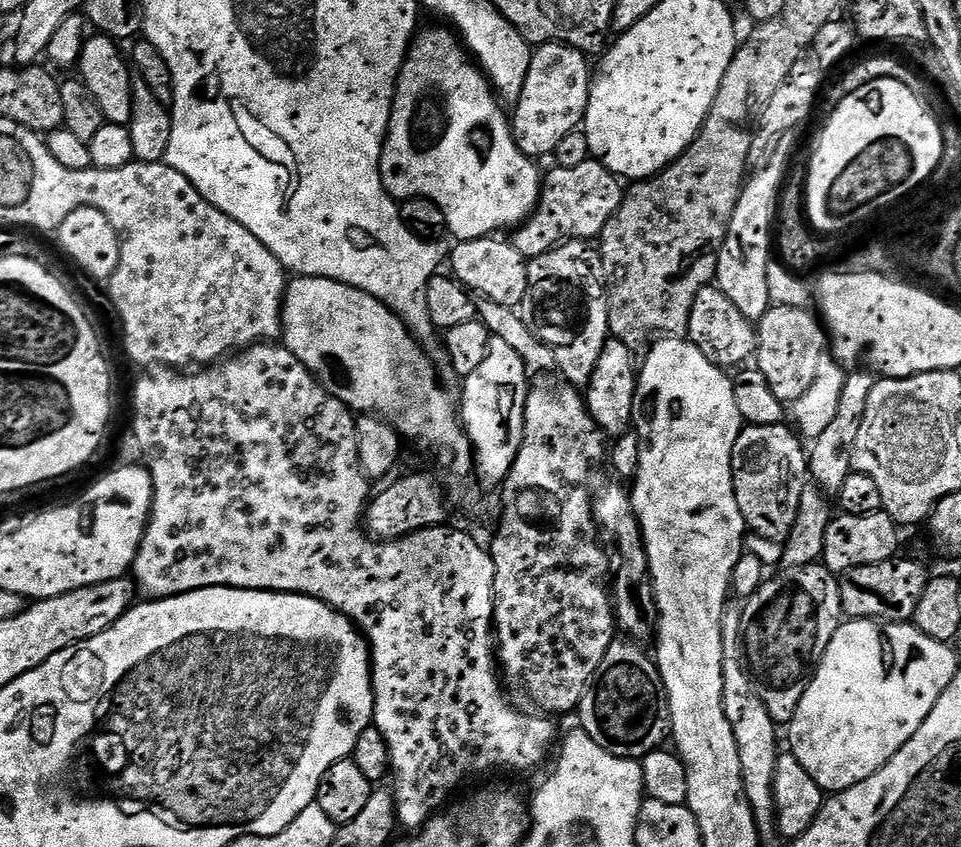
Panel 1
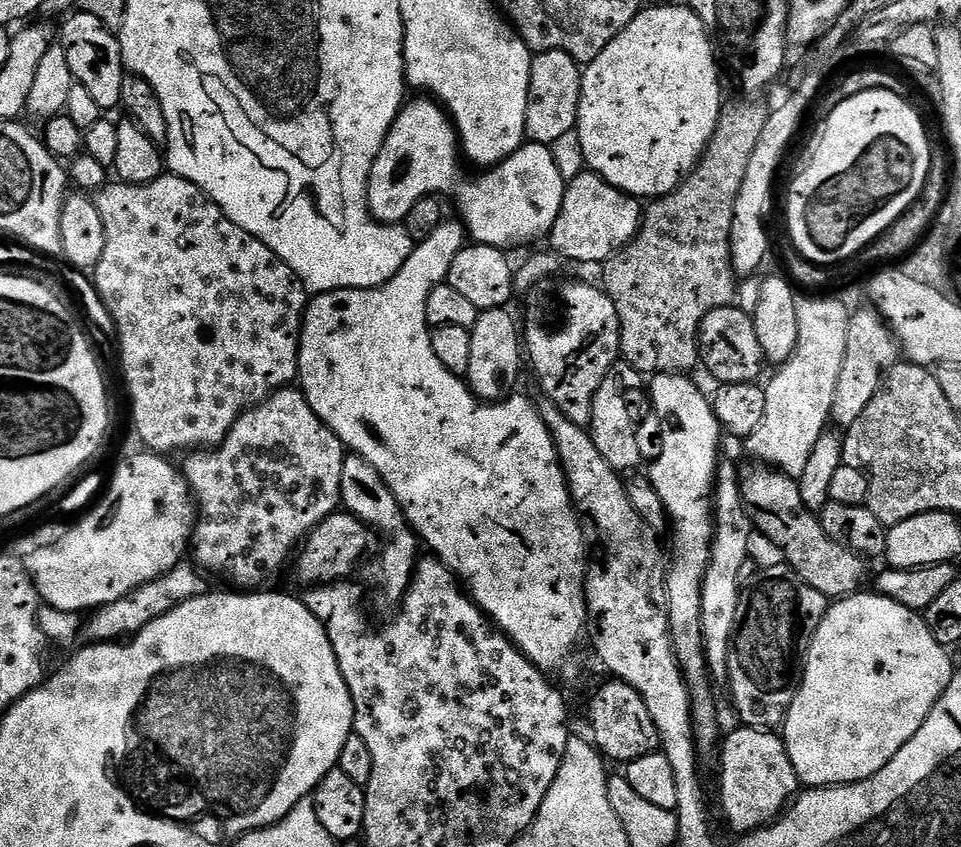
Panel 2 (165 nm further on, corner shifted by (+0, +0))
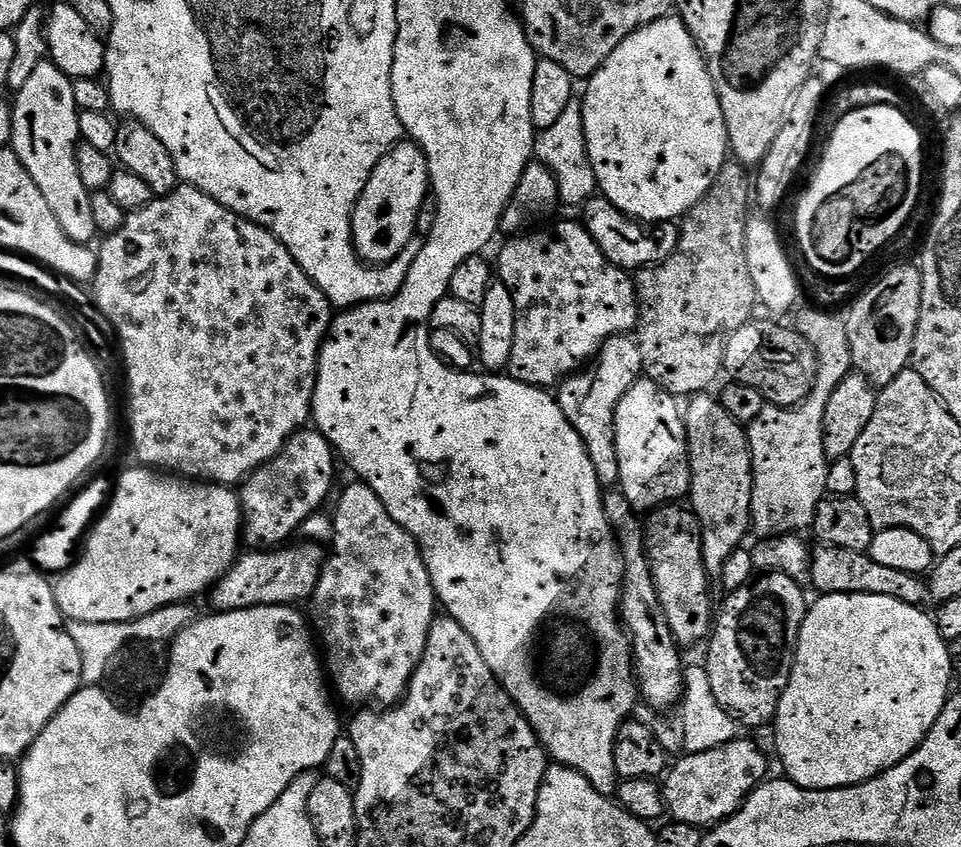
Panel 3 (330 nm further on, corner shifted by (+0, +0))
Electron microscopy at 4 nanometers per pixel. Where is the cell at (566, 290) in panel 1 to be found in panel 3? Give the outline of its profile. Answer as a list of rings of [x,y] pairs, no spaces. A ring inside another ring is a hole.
[[[631,335],[612,336],[596,353],[594,359],[583,370],[577,370],[564,377],[555,389],[554,395],[566,422],[578,430],[578,438],[590,454],[590,463],[598,474],[601,485],[616,486],[620,483],[618,474],[618,450],[614,446],[614,414],[622,394],[644,376],[642,350]]]

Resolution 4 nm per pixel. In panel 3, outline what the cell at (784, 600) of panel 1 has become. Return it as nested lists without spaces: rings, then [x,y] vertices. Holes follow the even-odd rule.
[[[765,571],[740,589],[727,593],[724,596],[724,609],[715,613],[710,639],[707,641],[708,660],[705,659],[702,665],[709,675],[714,697],[741,729],[764,728],[767,724],[769,727],[775,721],[778,702],[790,682],[802,622],[810,607],[809,597],[804,597],[800,588],[803,588],[801,581],[788,577],[782,571]]]

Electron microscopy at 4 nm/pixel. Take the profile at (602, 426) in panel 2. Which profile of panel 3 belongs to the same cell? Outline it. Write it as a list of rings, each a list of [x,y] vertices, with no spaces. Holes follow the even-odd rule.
[[[641,378],[622,394],[614,414],[614,446],[618,450],[619,491],[624,493],[637,513],[680,502],[692,491],[692,467],[688,461],[688,437],[684,434],[684,417],[677,397],[658,386],[658,382]]]

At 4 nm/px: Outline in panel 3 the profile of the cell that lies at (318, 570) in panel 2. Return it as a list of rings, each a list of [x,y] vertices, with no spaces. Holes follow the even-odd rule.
[[[315,542],[296,543],[271,550],[245,551],[232,563],[230,570],[226,570],[223,578],[212,585],[206,600],[213,604],[216,612],[237,612],[267,604],[296,606],[299,600],[307,601],[318,586],[318,578],[324,569],[326,548]]]

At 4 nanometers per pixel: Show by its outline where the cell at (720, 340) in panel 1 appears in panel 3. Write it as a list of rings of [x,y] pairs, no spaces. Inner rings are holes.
[[[753,318],[738,330],[734,330],[734,334],[730,334],[724,347],[723,371],[727,375],[729,372],[732,375],[729,377],[737,384],[754,386],[764,394],[764,399],[769,405],[778,408],[795,408],[808,397],[816,381],[816,355],[810,342],[806,342],[806,338],[802,338],[802,334],[797,332],[795,327],[783,328],[782,325],[775,324],[772,320]]]

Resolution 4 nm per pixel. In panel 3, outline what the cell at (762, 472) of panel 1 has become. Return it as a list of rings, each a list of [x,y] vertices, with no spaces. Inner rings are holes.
[[[820,544],[811,549],[810,584],[817,588],[817,593],[826,596],[830,594],[878,594],[882,598],[898,598],[898,602],[906,602],[915,608],[927,605],[930,600],[928,585],[923,575],[882,566],[868,552],[855,552],[829,544]]]

